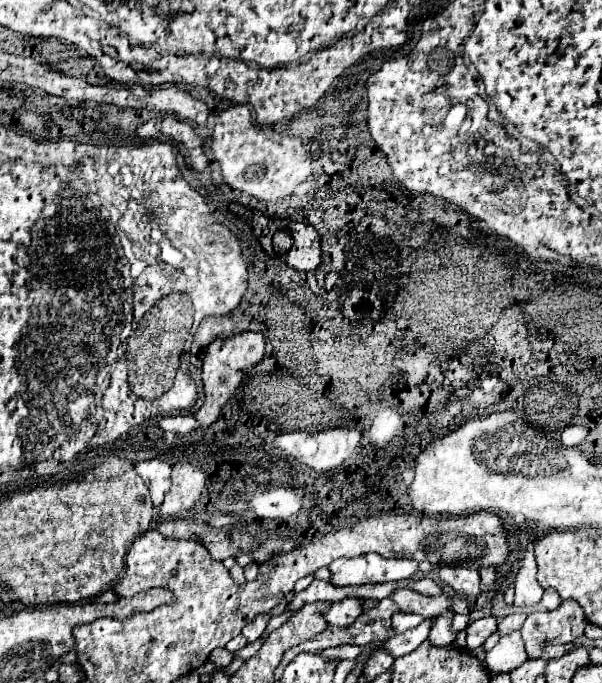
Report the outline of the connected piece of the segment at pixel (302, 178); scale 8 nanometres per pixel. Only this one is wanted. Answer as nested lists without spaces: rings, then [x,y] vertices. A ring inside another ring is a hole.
[[[234,106],[218,116],[214,126],[212,152],[222,168],[224,180],[234,190],[248,192],[260,200],[272,202],[290,198],[296,194],[298,186],[312,178],[312,154],[306,150],[304,142],[296,136],[284,136],[268,128],[258,128],[252,122],[248,106]]]

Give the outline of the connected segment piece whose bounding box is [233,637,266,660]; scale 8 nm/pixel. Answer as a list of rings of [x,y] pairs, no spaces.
[[[260,637],[257,640],[247,644],[244,648],[240,649],[238,652],[234,652],[233,653],[234,659],[242,658],[244,660],[247,660],[250,657],[254,656],[264,643],[265,639],[266,638]]]

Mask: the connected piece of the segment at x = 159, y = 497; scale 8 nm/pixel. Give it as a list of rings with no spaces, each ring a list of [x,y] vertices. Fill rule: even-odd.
[[[148,460],[136,464],[136,472],[148,486],[154,506],[160,506],[166,492],[170,490],[170,464],[164,460]]]

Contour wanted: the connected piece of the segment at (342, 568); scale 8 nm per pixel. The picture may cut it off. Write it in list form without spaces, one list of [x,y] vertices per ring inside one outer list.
[[[364,554],[356,558],[338,558],[330,566],[330,584],[336,588],[398,582],[418,572],[418,562],[412,560],[388,560],[378,554]]]

